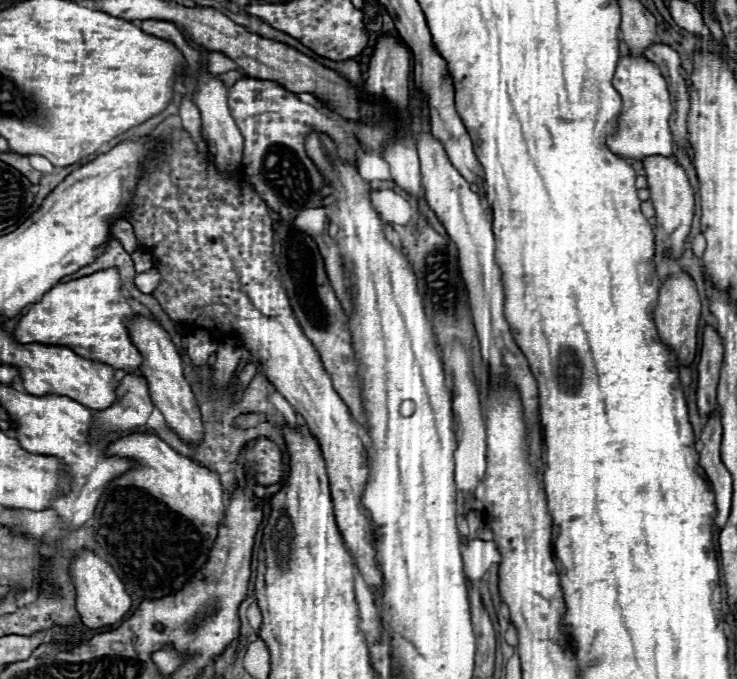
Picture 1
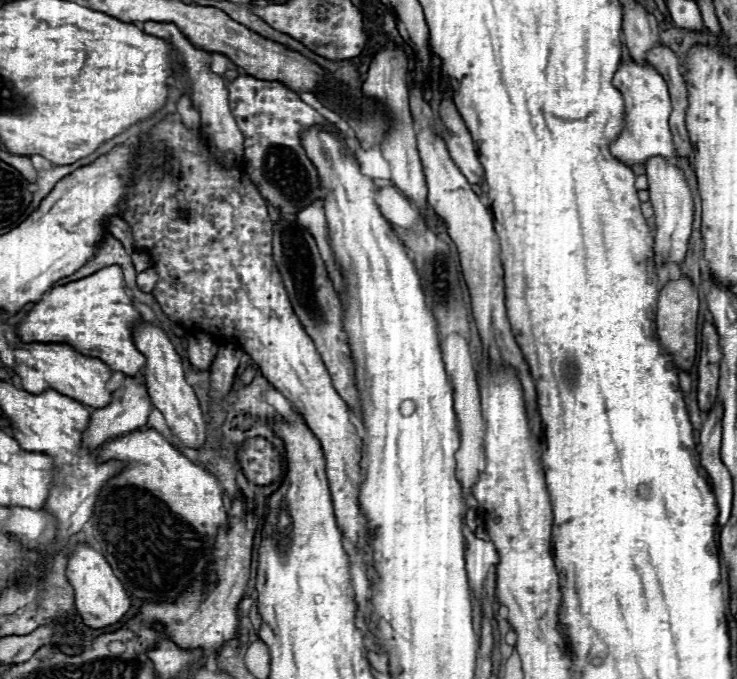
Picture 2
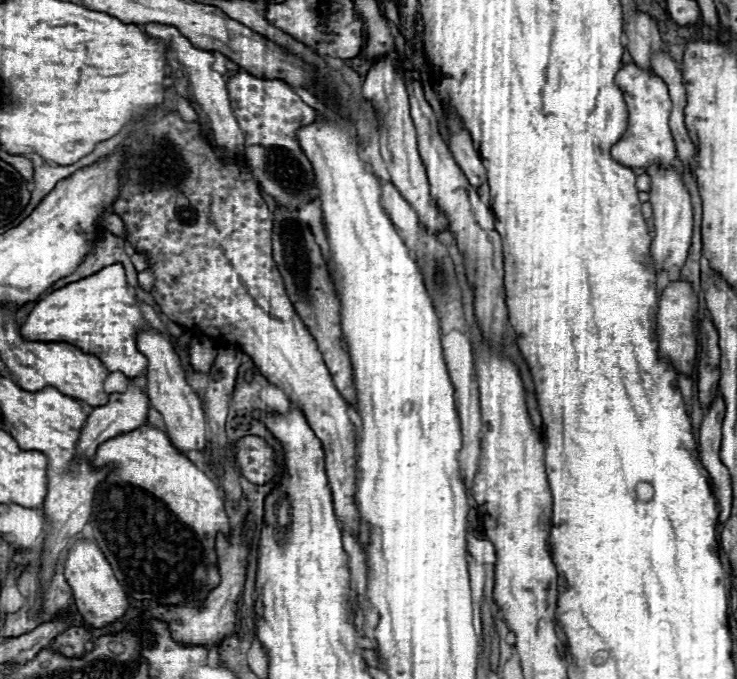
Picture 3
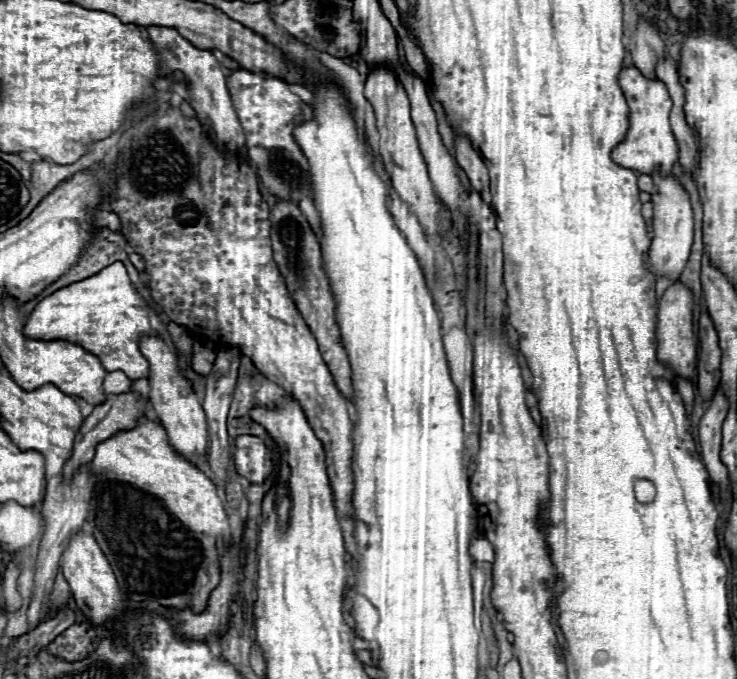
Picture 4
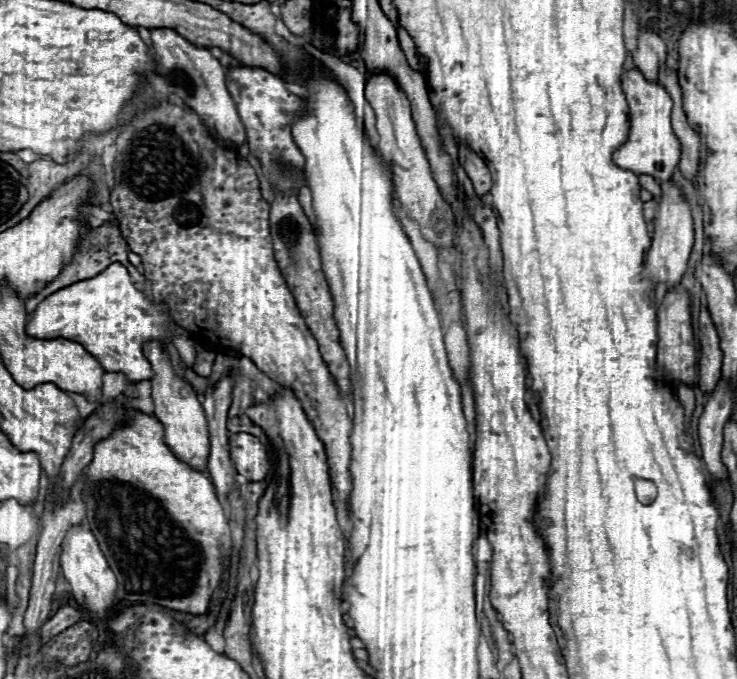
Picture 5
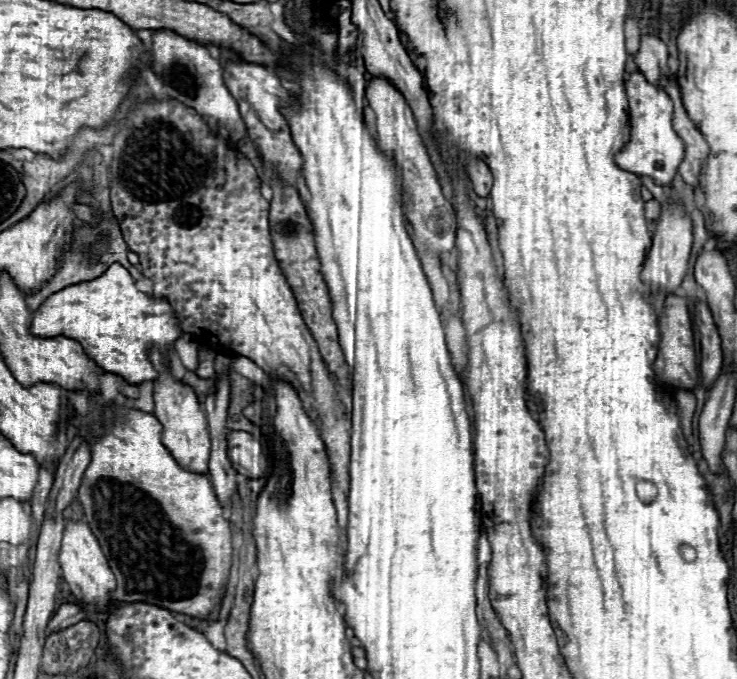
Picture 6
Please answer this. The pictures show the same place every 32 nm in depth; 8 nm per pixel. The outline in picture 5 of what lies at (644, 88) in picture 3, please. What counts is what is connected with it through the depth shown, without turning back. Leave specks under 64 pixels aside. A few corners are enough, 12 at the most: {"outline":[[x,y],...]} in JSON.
{"outline":[[622,74],[630,104],[624,170],[668,182],[682,156],[664,86]]}

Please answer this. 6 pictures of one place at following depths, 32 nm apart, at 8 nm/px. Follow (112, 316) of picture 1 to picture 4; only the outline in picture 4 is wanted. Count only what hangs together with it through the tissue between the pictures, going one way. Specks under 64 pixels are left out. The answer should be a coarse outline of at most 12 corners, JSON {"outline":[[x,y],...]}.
{"outline":[[122,262],[46,296],[32,340],[68,340],[108,372],[150,376],[150,306]]}

